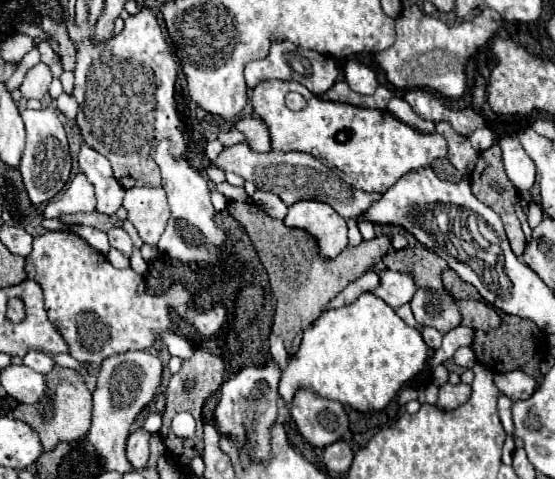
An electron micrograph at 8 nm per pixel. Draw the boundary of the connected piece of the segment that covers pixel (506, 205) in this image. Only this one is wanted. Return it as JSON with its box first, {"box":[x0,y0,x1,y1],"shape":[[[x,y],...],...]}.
{"box":[470,143,526,257],"shape":[[[494,143],[490,149],[482,151],[480,157],[478,157],[478,163],[474,167],[474,171],[470,173],[470,181],[472,181],[472,191],[474,195],[484,203],[488,205],[490,209],[494,209],[502,221],[504,221],[504,227],[506,227],[506,235],[510,239],[510,245],[512,245],[512,251],[522,257],[522,251],[526,247],[526,239],[524,239],[524,233],[522,233],[522,227],[520,227],[520,221],[516,217],[516,211],[514,211],[514,201],[518,199],[518,191],[514,189],[514,185],[506,179],[506,171],[504,171],[504,165],[502,165],[502,157],[500,157],[500,147],[498,143]]]}

